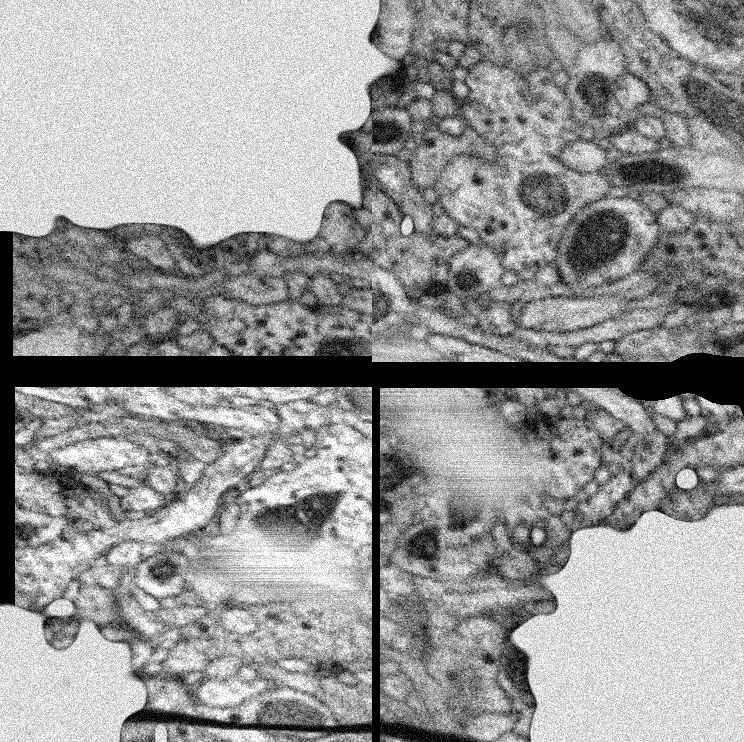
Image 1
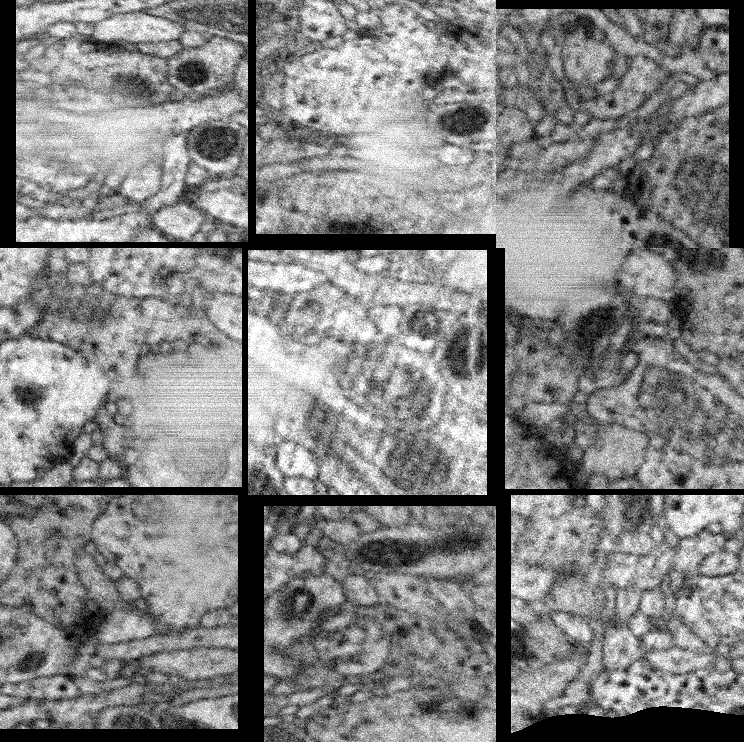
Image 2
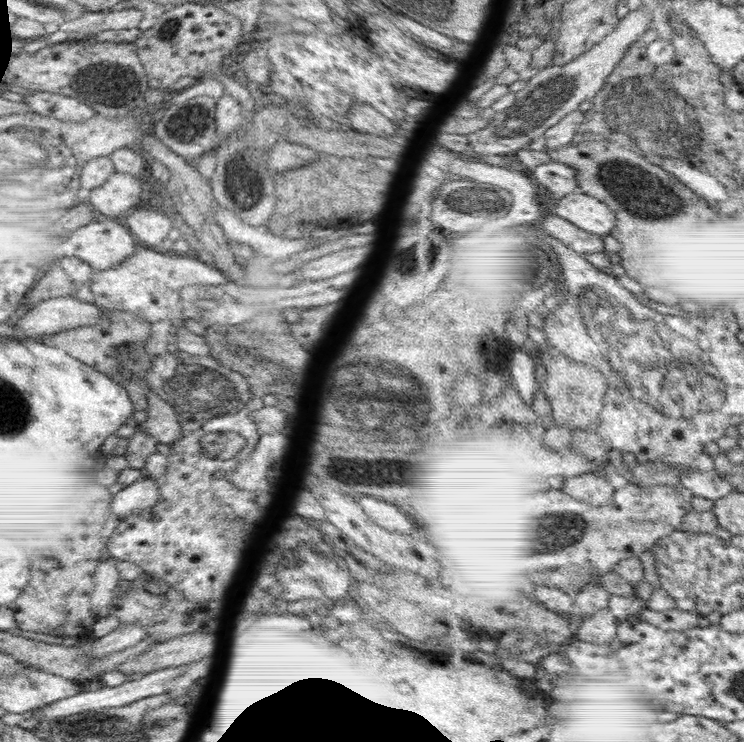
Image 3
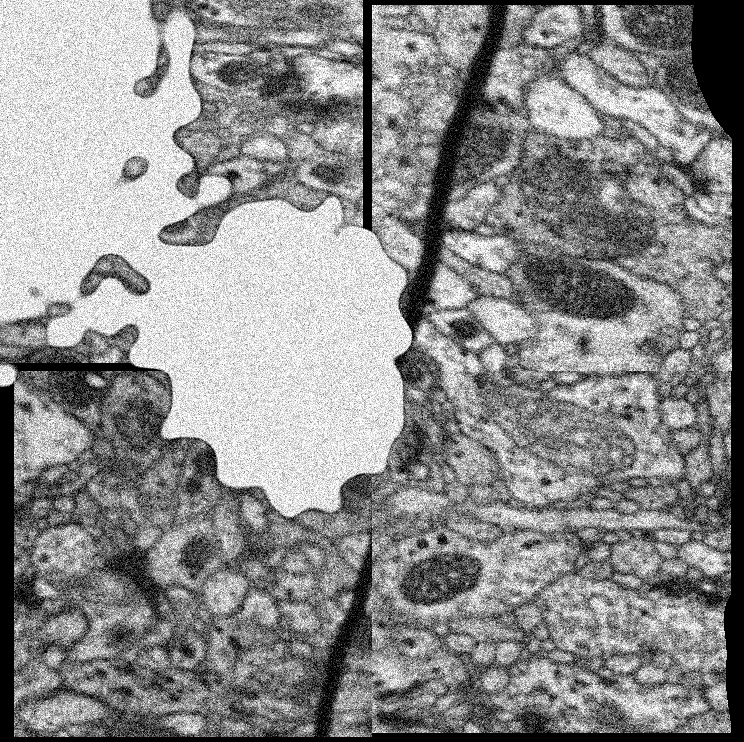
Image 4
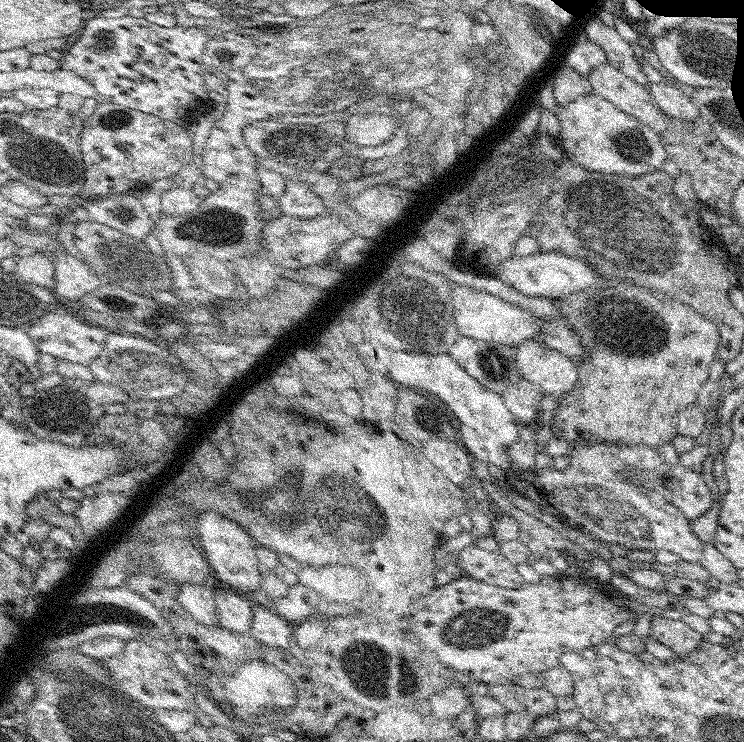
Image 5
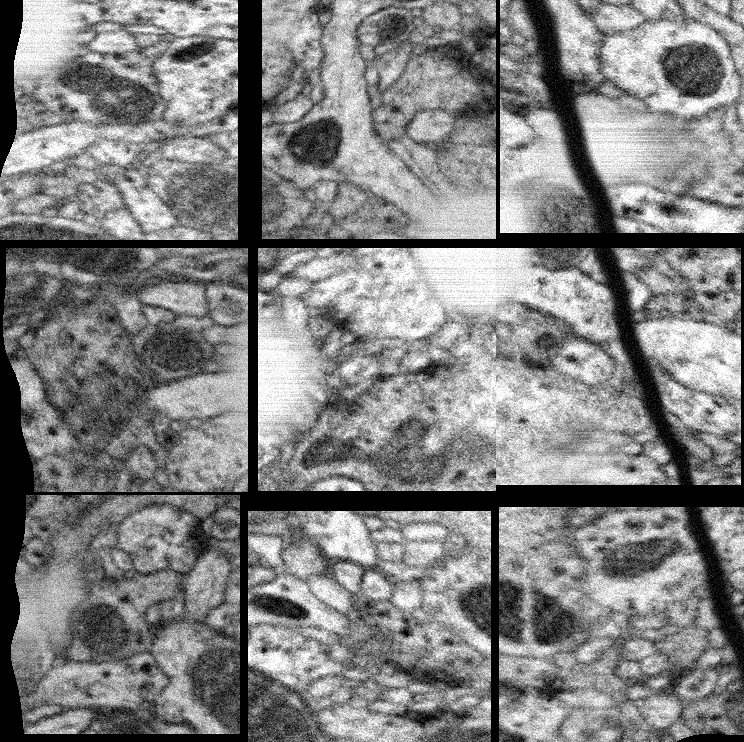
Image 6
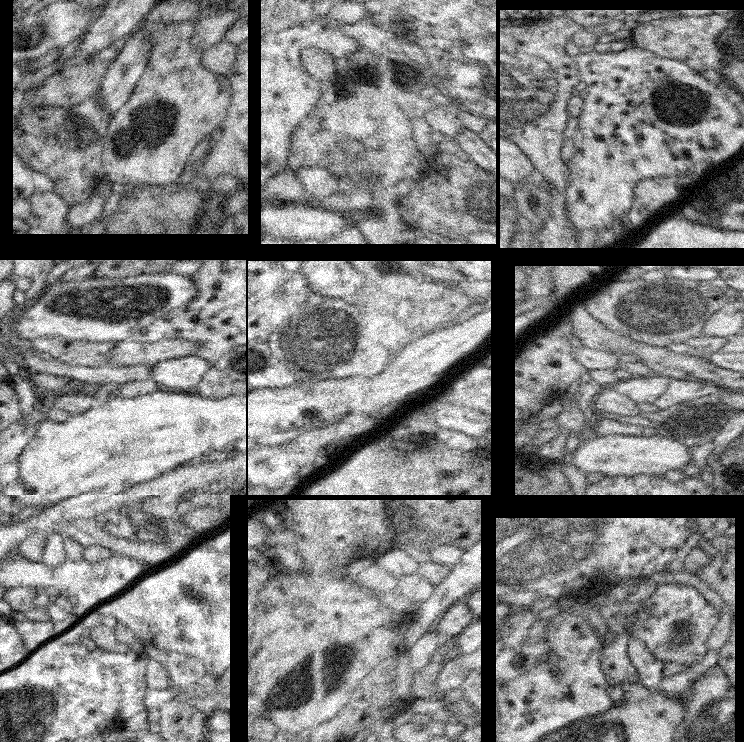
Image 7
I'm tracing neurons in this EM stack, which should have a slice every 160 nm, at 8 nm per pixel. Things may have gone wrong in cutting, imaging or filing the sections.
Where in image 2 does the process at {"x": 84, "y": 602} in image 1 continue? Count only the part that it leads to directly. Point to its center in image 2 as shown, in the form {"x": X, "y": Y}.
{"x": 142, "y": 183}

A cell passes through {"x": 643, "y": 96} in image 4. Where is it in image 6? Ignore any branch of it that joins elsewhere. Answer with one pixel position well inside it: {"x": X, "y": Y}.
{"x": 659, "y": 7}

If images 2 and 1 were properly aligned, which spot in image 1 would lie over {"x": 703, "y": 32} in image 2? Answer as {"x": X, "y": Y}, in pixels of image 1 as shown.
{"x": 676, "y": 433}

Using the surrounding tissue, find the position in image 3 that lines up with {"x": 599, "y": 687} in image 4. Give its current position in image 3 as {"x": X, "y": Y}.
{"x": 712, "y": 656}

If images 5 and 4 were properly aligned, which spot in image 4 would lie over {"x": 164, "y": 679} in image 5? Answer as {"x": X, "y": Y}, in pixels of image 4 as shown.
{"x": 201, "y": 685}

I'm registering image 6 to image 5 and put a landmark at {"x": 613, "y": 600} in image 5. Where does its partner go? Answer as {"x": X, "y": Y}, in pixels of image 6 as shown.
{"x": 721, "y": 535}

